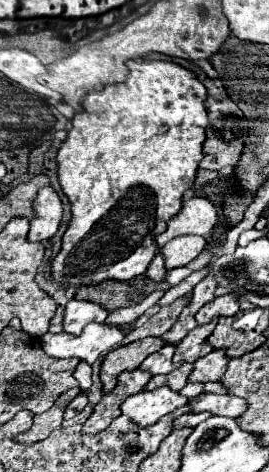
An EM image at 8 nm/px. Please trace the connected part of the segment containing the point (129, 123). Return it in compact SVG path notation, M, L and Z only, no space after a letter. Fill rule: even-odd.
M131 59L127 61L129 75L123 83L113 83L103 87L101 91L89 91L87 97L83 99L81 107L83 113L73 117L73 129L67 133L67 139L63 141L59 153L57 153L57 175L59 183L63 187L63 193L71 201L71 213L73 219L67 227L67 233L63 235L63 247L59 255L53 259L53 279L61 285L75 285L81 287L85 283L101 283L105 279L117 279L117 281L129 281L141 273L147 271L151 259L155 257L155 251L159 247L155 245L155 237L165 231L167 221L179 213L181 209L181 199L183 193L193 185L195 173L199 167L199 161L203 159L203 141L205 141L205 125L209 123L209 115L205 109L205 99L207 99L207 89L205 85L197 79L197 75L173 61L149 61L149 59Z

